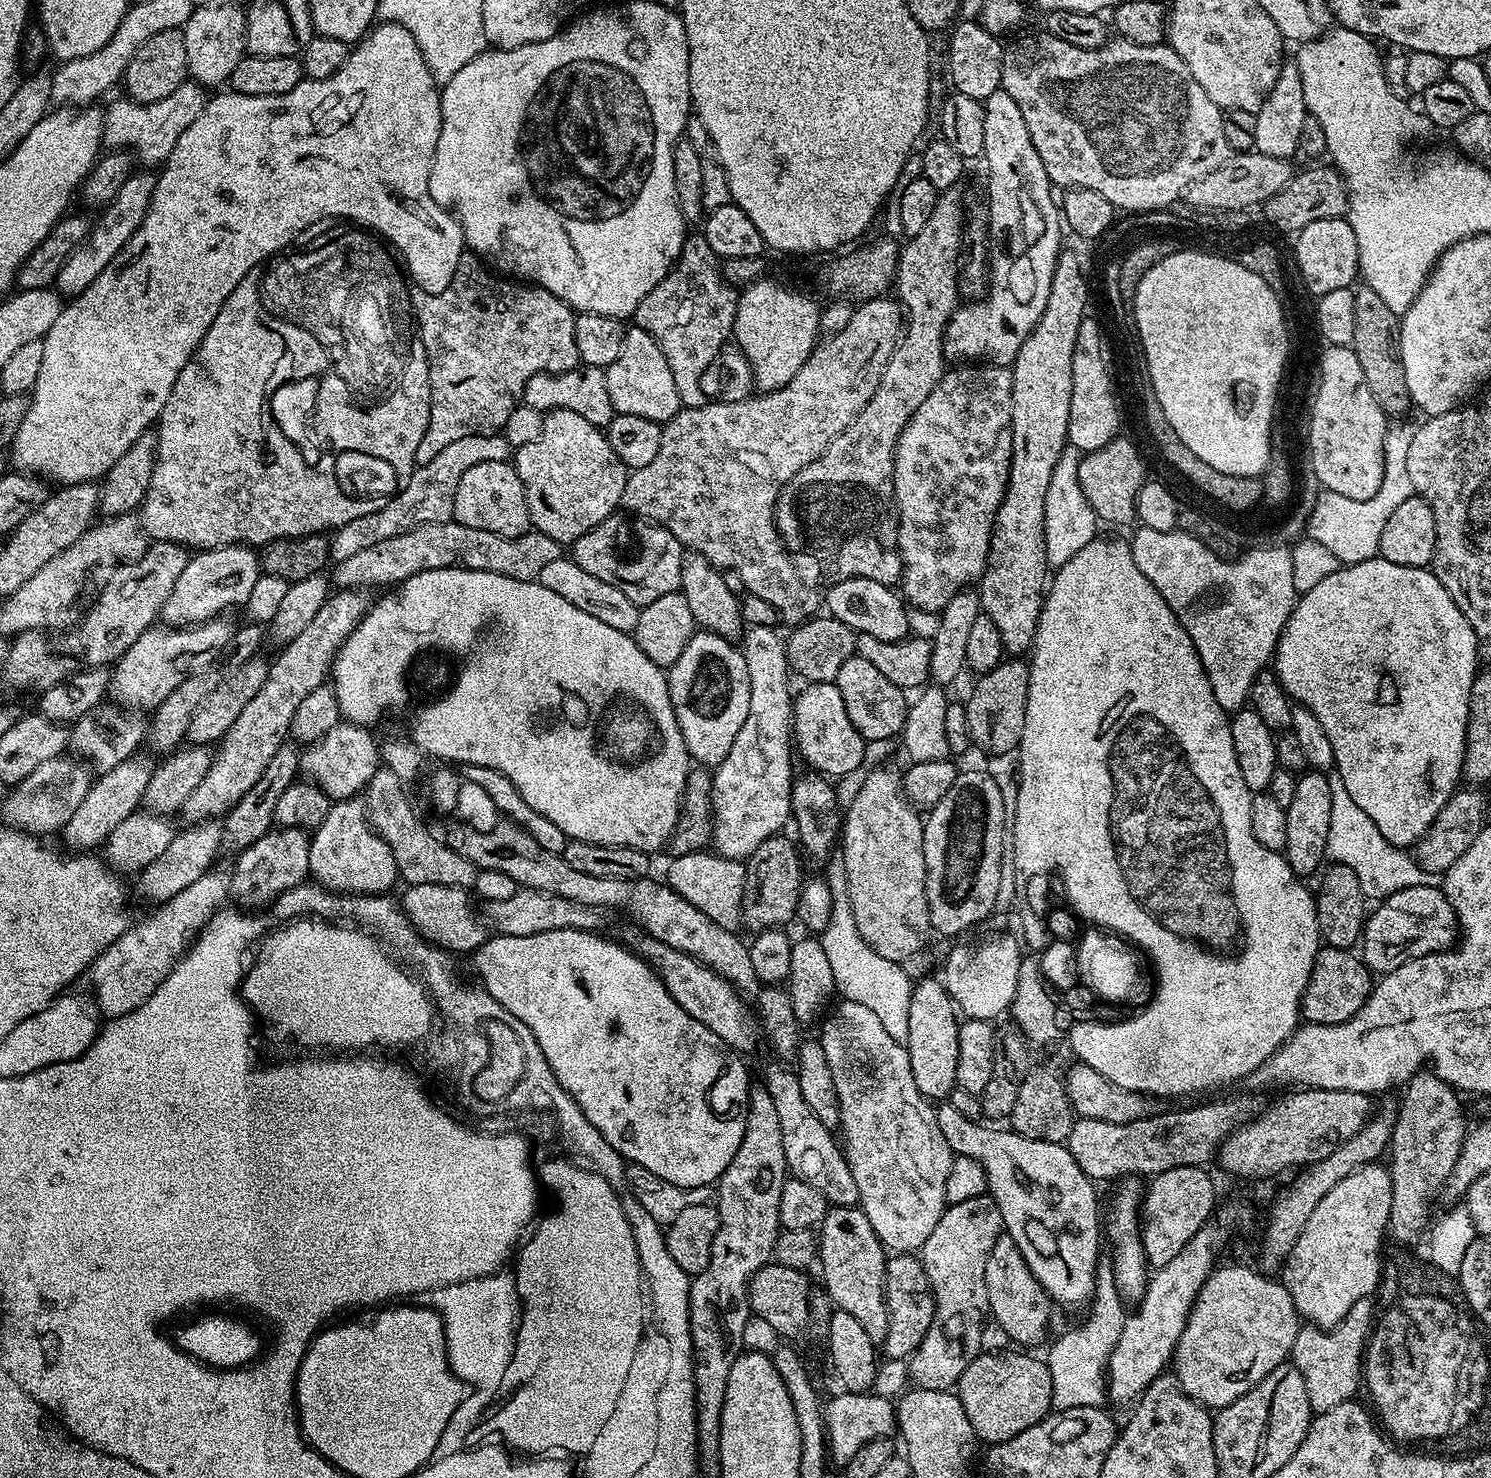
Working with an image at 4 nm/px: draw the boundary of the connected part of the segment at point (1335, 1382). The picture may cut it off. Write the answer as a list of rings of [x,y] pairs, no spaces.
[[[1371,1299],[1359,1300],[1350,1306],[1346,1318],[1333,1328],[1323,1329],[1315,1326],[1301,1327],[1294,1346],[1290,1362],[1302,1374],[1306,1382],[1306,1398],[1310,1398],[1313,1413],[1319,1414],[1353,1399],[1362,1388],[1362,1365],[1366,1355],[1368,1337],[1374,1327]]]

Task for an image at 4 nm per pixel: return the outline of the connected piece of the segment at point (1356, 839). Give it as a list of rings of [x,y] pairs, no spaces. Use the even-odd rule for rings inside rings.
[[[1335,774],[1328,776],[1330,786],[1330,834],[1328,835],[1327,859],[1333,864],[1350,866],[1358,877],[1358,886],[1362,886],[1365,901],[1381,902],[1396,891],[1408,890],[1410,887],[1440,888],[1442,876],[1439,872],[1422,870],[1416,862],[1415,855],[1405,849],[1395,848],[1370,819],[1366,810],[1361,810],[1350,798],[1342,778]]]

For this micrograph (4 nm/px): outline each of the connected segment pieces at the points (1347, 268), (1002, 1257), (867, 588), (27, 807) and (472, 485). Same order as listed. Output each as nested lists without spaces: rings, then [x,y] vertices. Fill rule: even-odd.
[[[1322,218],[1318,222],[1310,222],[1310,226],[1306,226],[1295,240],[1296,268],[1312,298],[1330,294],[1330,290],[1352,288],[1357,283],[1360,271],[1358,238],[1354,238],[1354,230],[1347,219]]]
[[[1001,1234],[994,1242],[994,1250],[990,1250],[990,1258],[986,1258],[986,1298],[991,1319],[1013,1340],[1025,1349],[1032,1350],[1048,1336],[1048,1293],[1030,1274],[1030,1266],[1026,1266],[1026,1258],[1018,1246],[1006,1234]]]
[[[851,576],[845,580],[835,581],[828,596],[826,592],[826,612],[838,622],[850,626],[857,634],[870,634],[881,642],[898,642],[909,639],[909,609],[895,587],[874,582],[870,578]]]
[[[67,755],[55,756],[50,758],[50,762],[42,762],[42,766],[38,766],[38,770],[34,770],[34,774],[30,774],[26,778],[13,785],[13,788],[3,806],[3,820],[9,827],[17,830],[23,830],[25,833],[37,836],[47,836],[50,832],[57,833],[61,831],[68,820],[77,810],[92,780],[89,769],[79,764],[81,761],[67,760]]]
[[[508,460],[482,462],[478,466],[470,466],[470,470],[466,470],[466,474],[462,474],[458,482],[458,490],[452,503],[452,520],[462,526],[474,526],[474,530],[490,530],[490,534],[506,538],[521,536],[523,532],[529,531],[532,519],[526,506],[524,484],[518,478],[515,467]]]

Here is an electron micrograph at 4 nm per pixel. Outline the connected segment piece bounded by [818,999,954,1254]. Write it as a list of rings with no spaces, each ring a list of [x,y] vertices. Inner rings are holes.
[[[841,999],[840,1005],[832,1012],[832,1017],[824,1024],[824,1029],[818,1033],[818,1039],[822,1050],[826,1054],[826,1062],[830,1062],[830,1074],[834,1074],[834,1090],[837,1100],[840,1103],[840,1127],[838,1129],[839,1139],[842,1141],[842,1151],[848,1160],[850,1170],[854,1174],[854,1182],[858,1186],[860,1202],[858,1207],[870,1218],[870,1226],[874,1226],[874,1234],[884,1243],[885,1249],[892,1254],[916,1254],[924,1247],[926,1238],[930,1238],[934,1226],[938,1226],[938,1218],[943,1214],[946,1207],[944,1195],[946,1194],[946,1178],[950,1178],[950,1166],[952,1165],[954,1154],[950,1146],[946,1146],[946,1138],[942,1138],[942,1130],[938,1130],[936,1121],[936,1108],[927,1099],[921,1097],[918,1087],[914,1084],[914,1075],[910,1070],[910,1058],[905,1045],[898,1043],[890,1034],[886,1034],[886,1029],[882,1022],[878,1022],[878,1017],[866,1006],[858,1006],[858,1002],[850,1002]]]

